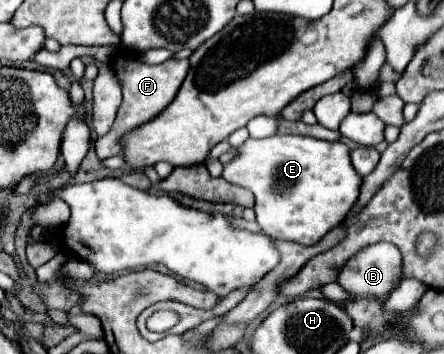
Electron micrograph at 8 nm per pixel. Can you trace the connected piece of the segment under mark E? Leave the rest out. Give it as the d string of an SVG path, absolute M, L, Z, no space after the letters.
M299 135L247 139L239 147L239 155L225 165L223 179L255 195L253 209L265 235L299 245L315 245L333 227L343 223L357 203L363 183L363 177L351 165L347 145Z

